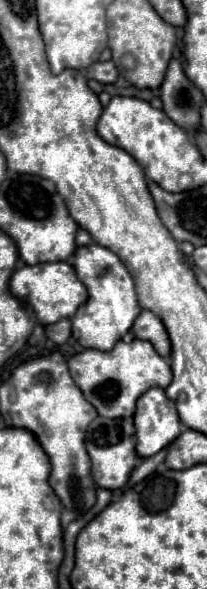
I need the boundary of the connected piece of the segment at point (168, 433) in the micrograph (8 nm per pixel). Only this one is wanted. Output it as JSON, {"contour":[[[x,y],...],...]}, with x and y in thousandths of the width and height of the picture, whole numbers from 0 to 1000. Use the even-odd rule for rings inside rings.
{"contour":[[[729,659],[662,679],[652,730],[662,730],[662,737],[652,737],[662,740],[662,767],[691,778],[758,771],[778,761],[826,754],[874,737],[874,713],[865,713],[845,683],[797,672],[787,659]]]}

